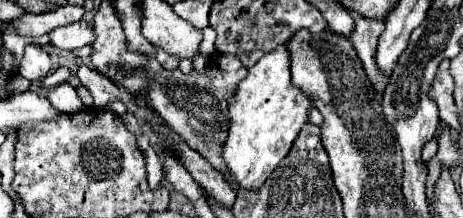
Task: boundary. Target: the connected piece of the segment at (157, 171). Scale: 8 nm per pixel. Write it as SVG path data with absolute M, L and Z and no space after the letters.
M141 135L137 139L137 143L139 143L139 149L145 155L145 165L147 165L147 173L149 173L149 187L157 189L161 185L161 179L163 179L163 165L161 165L155 149L151 147L151 143L145 135Z

